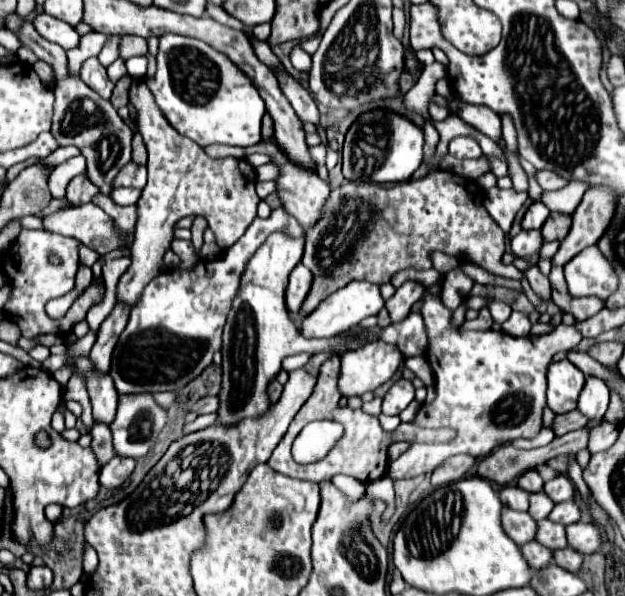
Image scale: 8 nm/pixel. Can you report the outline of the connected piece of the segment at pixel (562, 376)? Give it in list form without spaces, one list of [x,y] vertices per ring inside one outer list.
[[[568,360],[548,366],[548,406],[554,414],[564,414],[576,408],[576,400],[584,388],[586,376]]]

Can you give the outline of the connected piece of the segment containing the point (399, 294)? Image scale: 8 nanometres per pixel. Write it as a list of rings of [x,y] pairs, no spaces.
[[[406,282],[402,284],[392,298],[386,300],[386,310],[390,314],[392,322],[404,320],[406,314],[410,314],[410,308],[422,298],[424,286],[418,282]]]

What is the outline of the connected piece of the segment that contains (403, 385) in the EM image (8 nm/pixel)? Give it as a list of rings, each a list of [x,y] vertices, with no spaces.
[[[398,380],[396,384],[392,384],[388,394],[384,396],[382,414],[388,414],[388,416],[400,414],[412,400],[414,400],[414,386],[412,386],[412,382],[410,380]]]

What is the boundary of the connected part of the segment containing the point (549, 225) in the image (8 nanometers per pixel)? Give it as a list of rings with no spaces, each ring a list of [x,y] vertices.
[[[552,212],[552,214],[550,214],[550,218],[546,220],[546,224],[544,224],[544,226],[542,226],[542,230],[540,230],[540,232],[542,232],[544,242],[562,240],[562,238],[568,234],[568,230],[570,230],[570,222],[572,222],[572,218],[570,218],[570,216]]]

